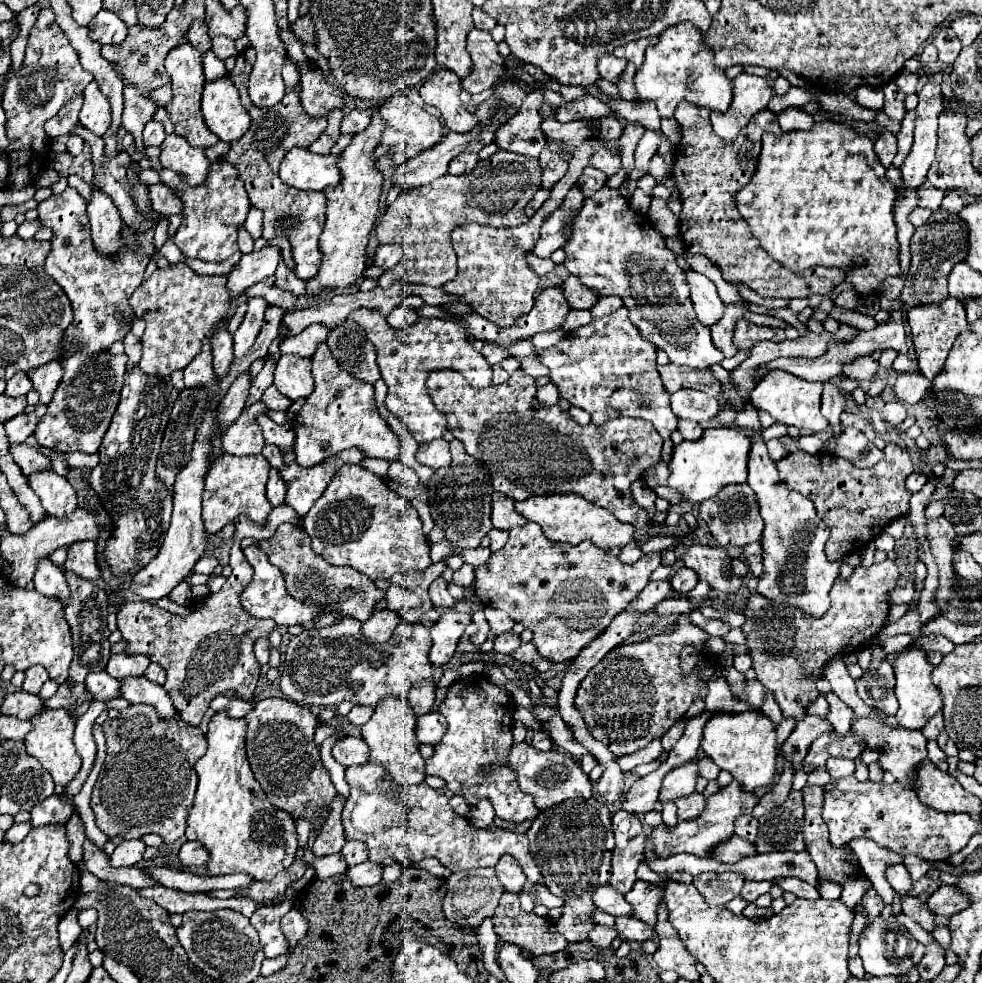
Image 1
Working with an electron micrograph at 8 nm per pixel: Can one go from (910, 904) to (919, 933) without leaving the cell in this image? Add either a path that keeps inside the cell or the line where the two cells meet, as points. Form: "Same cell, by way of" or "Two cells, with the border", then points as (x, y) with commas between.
Two cells, with the border (901, 912), (905, 916), (908, 916), (911, 920), (914, 920), (917, 924), (919, 924), (919, 926), (922, 926), (927, 932), (931, 933)

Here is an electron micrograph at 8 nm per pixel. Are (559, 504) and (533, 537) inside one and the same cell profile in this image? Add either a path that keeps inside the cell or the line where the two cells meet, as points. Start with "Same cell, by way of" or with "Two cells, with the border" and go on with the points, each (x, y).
Two cells, with the border (528, 521), (536, 522), (542, 528), (543, 534), (553, 542), (577, 545), (581, 542), (589, 541), (599, 548), (609, 549)

